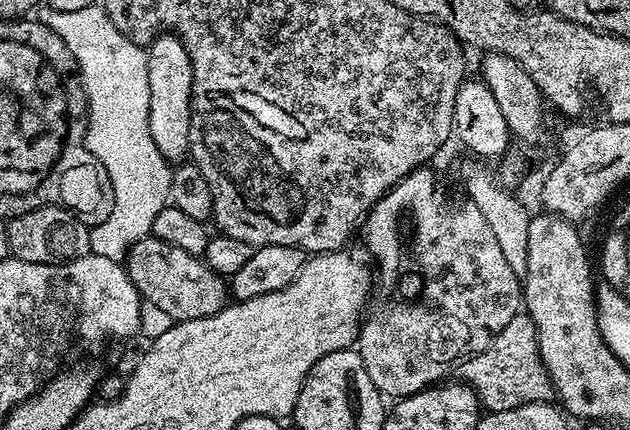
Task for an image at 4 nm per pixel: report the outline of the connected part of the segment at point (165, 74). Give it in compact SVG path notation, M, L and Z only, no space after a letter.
M167 31L155 38L146 50L149 71L149 135L157 143L157 151L169 163L179 163L188 156L191 88L193 73L191 60L183 41Z

